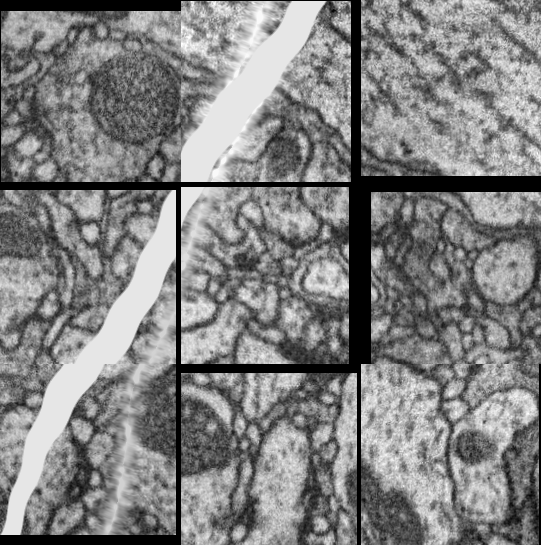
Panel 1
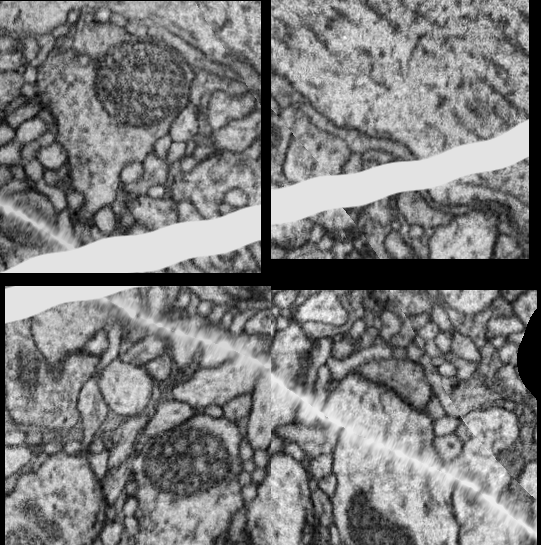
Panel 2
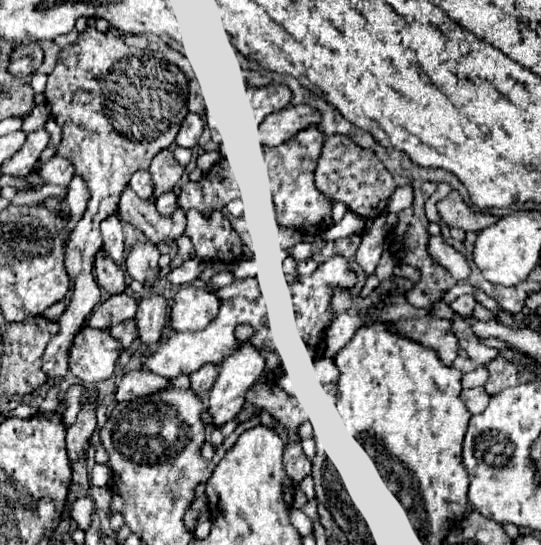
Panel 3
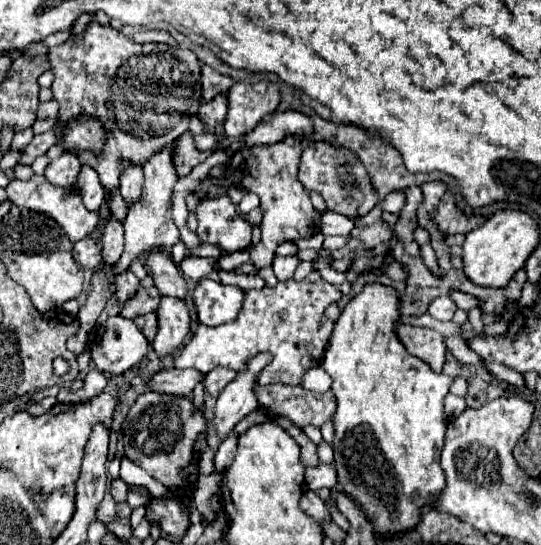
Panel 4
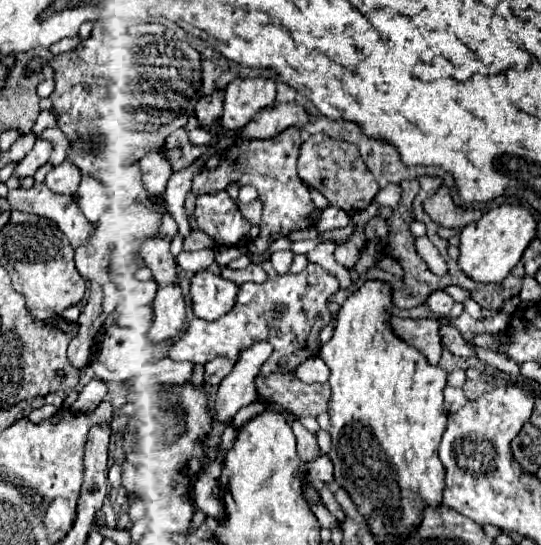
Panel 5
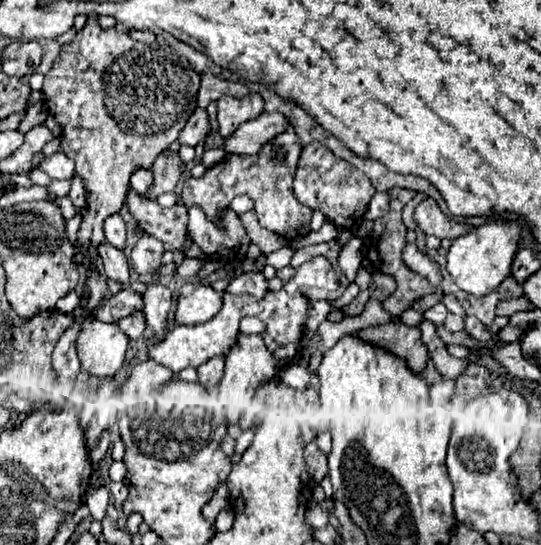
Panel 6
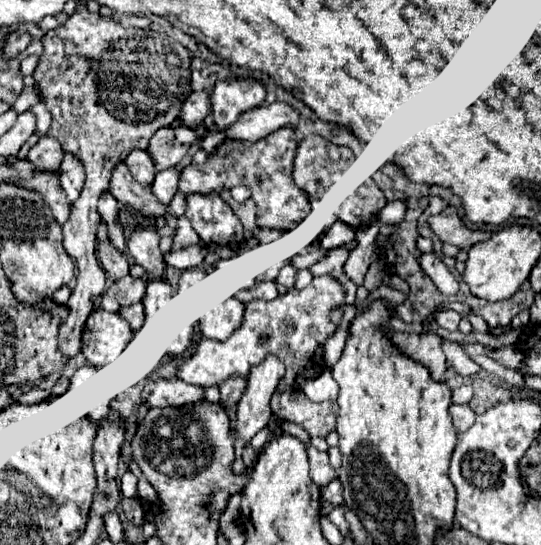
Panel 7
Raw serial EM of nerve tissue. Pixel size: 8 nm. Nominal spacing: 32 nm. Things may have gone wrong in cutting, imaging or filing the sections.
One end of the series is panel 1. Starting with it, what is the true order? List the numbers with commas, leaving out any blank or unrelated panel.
1, 2, 6, 3, 7, 5, 4

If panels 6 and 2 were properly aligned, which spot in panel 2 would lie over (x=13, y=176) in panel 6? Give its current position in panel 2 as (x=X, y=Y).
(x=5, y=167)

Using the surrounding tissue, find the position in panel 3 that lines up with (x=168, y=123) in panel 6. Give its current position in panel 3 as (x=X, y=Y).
(x=162, y=129)

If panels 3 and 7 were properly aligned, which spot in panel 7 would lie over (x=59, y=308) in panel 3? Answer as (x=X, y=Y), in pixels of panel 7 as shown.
(x=67, y=291)

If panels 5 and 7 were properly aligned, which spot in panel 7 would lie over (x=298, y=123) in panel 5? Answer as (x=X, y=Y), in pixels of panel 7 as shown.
(x=292, y=123)

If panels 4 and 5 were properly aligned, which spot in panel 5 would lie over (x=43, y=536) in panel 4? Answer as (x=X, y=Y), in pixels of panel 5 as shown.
(x=44, y=544)

